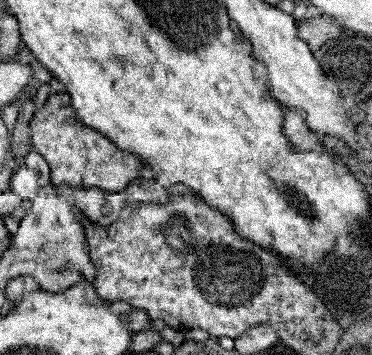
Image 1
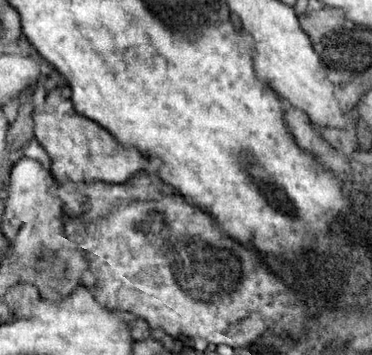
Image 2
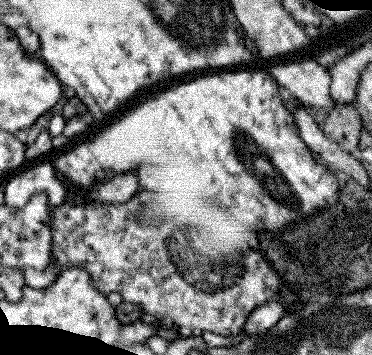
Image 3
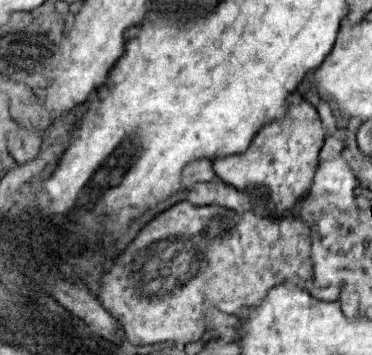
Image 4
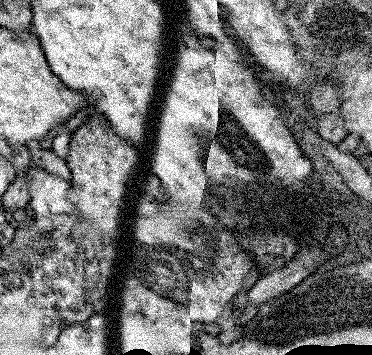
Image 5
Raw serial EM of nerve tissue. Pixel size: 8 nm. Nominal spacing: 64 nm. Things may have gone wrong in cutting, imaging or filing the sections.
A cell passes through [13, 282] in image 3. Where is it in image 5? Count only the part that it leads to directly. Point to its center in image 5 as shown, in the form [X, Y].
[50, 338]

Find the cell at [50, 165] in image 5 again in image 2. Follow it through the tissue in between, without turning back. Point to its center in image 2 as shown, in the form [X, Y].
[33, 150]

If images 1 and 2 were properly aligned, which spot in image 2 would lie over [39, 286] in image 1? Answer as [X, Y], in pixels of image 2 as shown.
[38, 294]

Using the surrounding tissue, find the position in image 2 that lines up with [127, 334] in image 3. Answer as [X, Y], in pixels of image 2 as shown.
[144, 352]

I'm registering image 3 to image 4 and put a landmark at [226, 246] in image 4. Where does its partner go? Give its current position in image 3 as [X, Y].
[139, 234]

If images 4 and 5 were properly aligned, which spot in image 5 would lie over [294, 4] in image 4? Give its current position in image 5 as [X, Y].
[93, 25]

